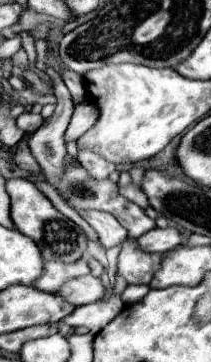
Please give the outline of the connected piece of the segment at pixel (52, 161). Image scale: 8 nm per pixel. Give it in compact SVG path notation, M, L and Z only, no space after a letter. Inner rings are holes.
M45 68L45 72L53 78L55 84L55 96L57 96L57 106L55 112L49 120L37 128L29 140L29 148L37 162L43 166L43 172L47 174L49 182L57 182L63 174L63 158L67 154L65 146L65 130L73 114L73 102L67 86L63 84L61 76L53 68Z

